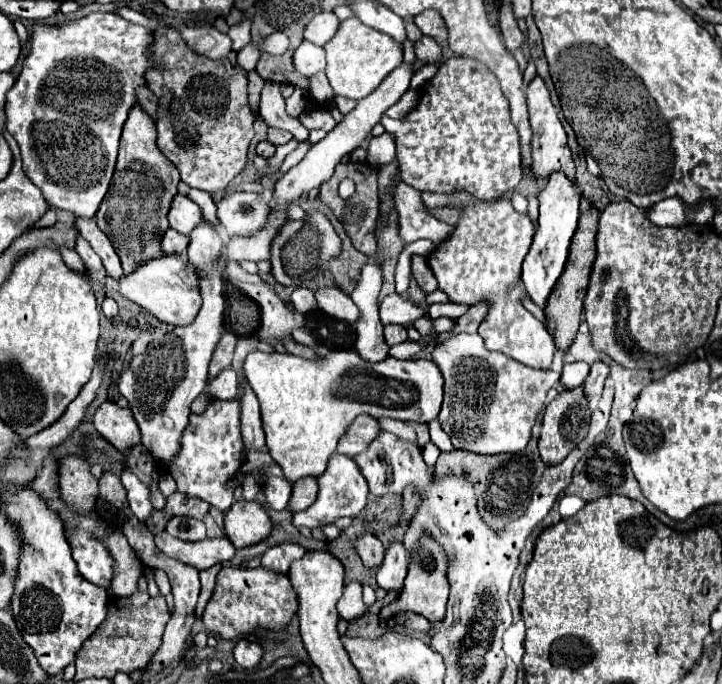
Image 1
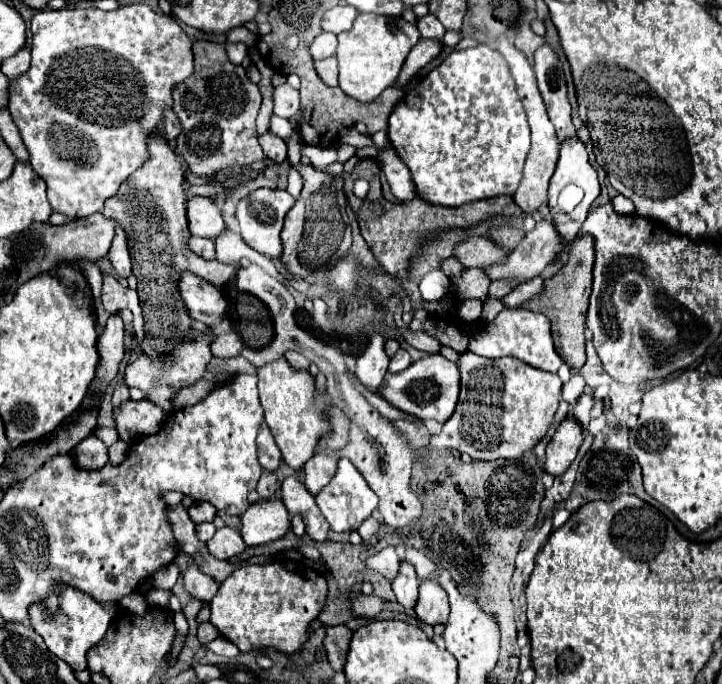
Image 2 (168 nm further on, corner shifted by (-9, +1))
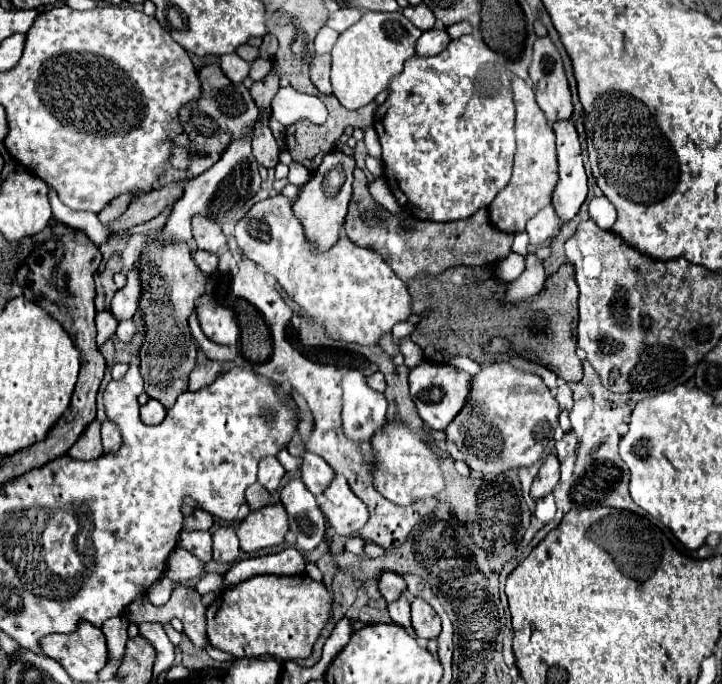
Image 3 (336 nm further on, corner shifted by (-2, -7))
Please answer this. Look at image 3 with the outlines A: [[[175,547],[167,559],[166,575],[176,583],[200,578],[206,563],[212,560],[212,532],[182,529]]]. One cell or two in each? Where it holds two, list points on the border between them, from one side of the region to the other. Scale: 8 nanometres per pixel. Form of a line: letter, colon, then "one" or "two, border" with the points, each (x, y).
A: two, border (178, 547), (186, 549), (205, 563)

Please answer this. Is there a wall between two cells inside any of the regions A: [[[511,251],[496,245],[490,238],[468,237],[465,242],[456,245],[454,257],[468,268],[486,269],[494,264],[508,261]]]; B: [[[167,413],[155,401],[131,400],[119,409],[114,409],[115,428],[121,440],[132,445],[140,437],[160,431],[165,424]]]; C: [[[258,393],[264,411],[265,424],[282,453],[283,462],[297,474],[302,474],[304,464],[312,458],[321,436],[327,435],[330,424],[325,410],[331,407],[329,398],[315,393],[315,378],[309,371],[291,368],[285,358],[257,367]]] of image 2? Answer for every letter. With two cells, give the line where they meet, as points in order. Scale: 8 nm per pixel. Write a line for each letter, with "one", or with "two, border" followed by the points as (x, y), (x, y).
A: one
B: one
C: one

